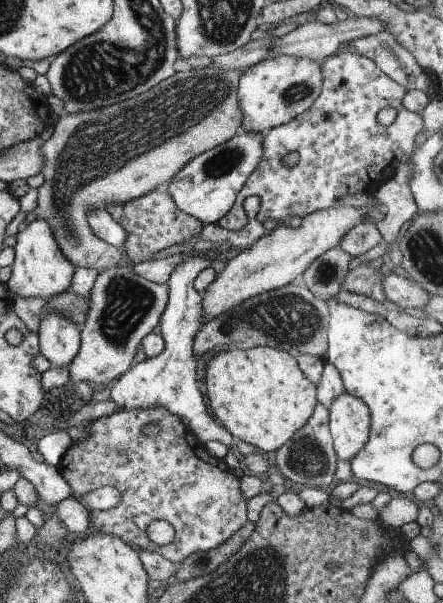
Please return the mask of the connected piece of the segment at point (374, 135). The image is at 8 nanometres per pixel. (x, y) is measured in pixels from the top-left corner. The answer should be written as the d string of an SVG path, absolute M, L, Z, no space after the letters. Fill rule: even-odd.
M353 49L335 52L329 58L319 62L322 71L322 87L320 95L300 115L296 115L292 121L278 125L267 130L262 137L262 159L258 161L256 169L248 175L244 181L244 187L238 191L234 205L230 211L216 221L218 227L226 231L239 231L248 223L247 215L243 209L246 197L252 195L258 197L260 205L255 215L258 223L264 223L268 219L279 224L286 224L290 217L304 217L308 213L328 207L336 206L338 199L355 193L365 193L369 196L376 191L378 185L390 177L413 152L414 139L423 127L421 116L417 113L406 111L402 107L402 97L407 91L404 87L394 82L387 75L363 55L358 55ZM380 109L394 109L396 116L390 125L380 125L376 119ZM290 153L298 155L298 161L292 167L284 167L282 159Z

